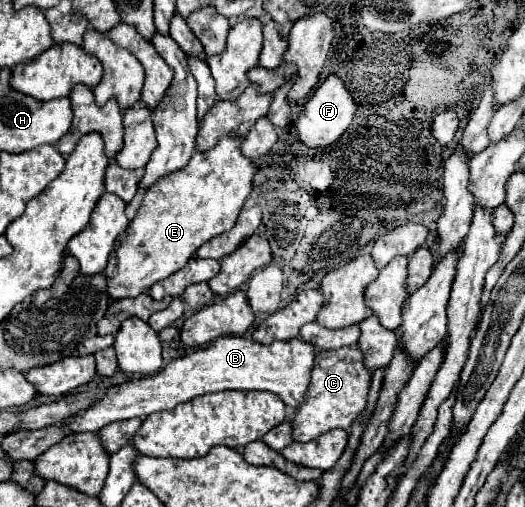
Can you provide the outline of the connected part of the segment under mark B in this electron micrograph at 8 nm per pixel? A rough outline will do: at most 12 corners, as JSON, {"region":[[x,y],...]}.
{"region":[[244,336],[114,386],[66,424],[174,410],[222,390],[268,390],[300,408],[316,346]]}

